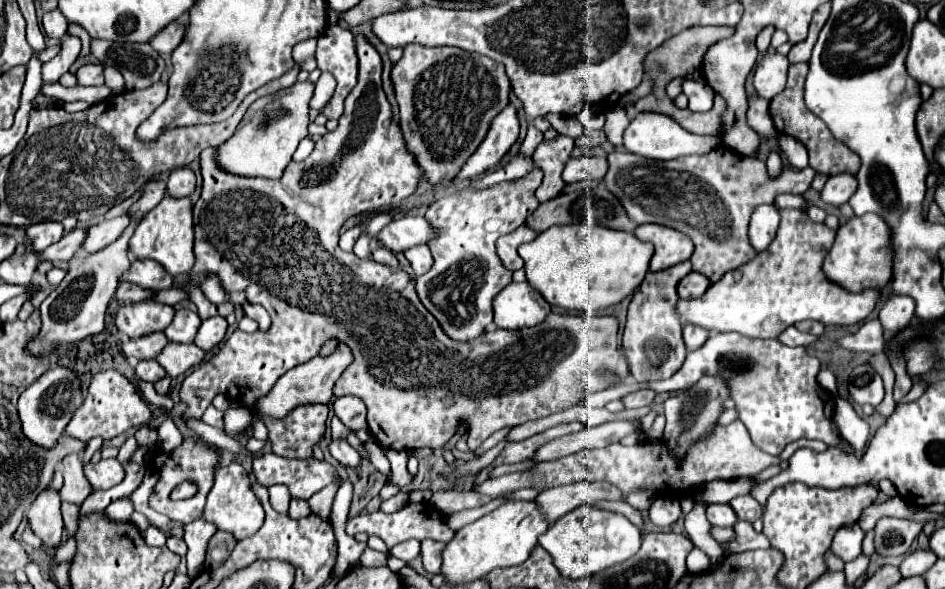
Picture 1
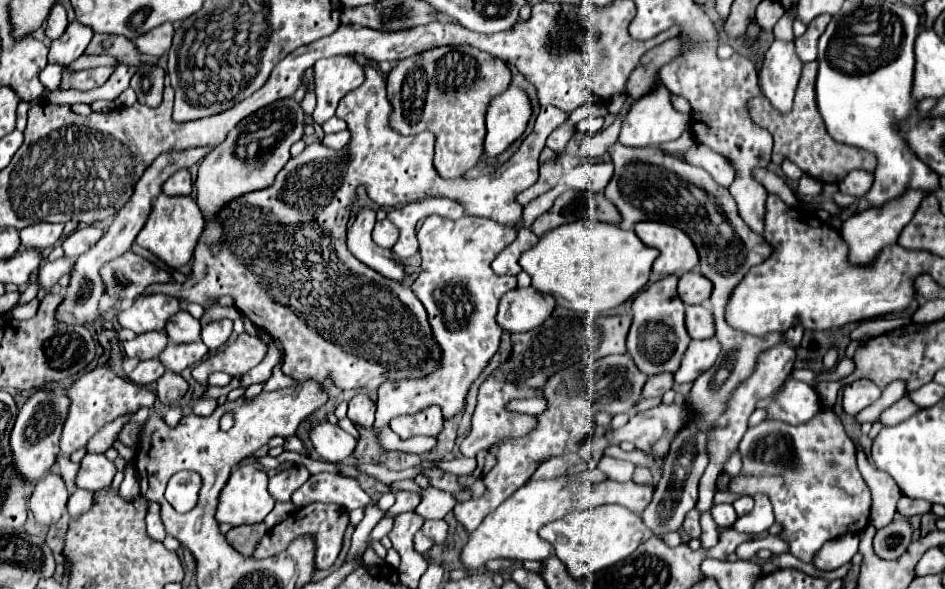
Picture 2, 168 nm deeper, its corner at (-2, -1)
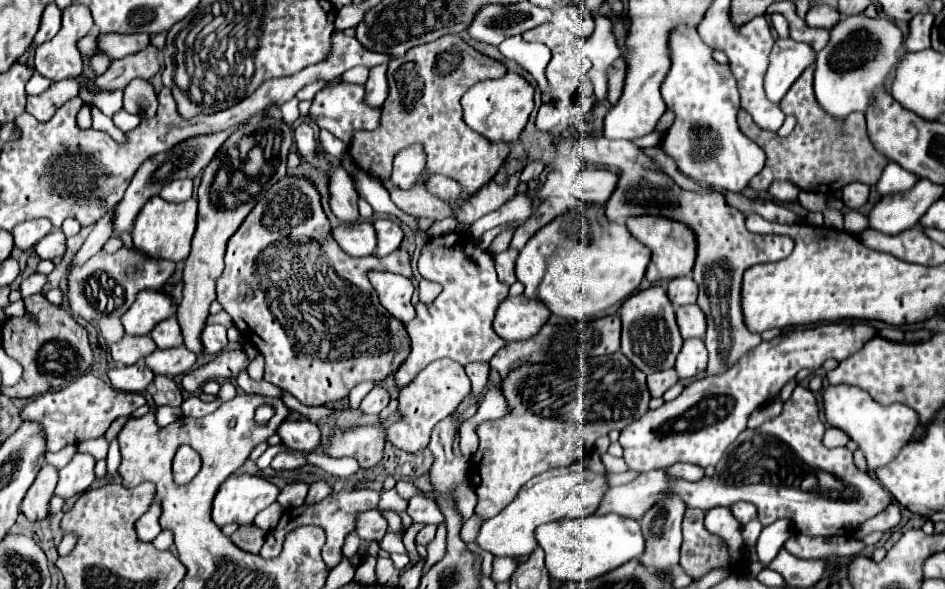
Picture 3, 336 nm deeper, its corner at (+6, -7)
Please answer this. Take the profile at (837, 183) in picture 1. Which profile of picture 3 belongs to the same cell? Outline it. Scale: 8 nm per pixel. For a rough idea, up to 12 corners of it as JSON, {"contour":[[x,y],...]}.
{"contour":[[853,181],[841,189],[843,203],[859,209],[869,197],[869,185]]}

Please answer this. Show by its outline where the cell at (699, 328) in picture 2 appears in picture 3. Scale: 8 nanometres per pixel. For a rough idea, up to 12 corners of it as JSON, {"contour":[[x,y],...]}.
{"contour":[[697,305],[675,313],[683,339],[705,335],[705,315]]}

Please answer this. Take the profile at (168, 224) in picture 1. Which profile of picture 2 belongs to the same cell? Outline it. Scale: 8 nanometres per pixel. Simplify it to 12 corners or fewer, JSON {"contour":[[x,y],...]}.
{"contour":[[161,193],[137,243],[169,267],[193,257],[196,200]]}

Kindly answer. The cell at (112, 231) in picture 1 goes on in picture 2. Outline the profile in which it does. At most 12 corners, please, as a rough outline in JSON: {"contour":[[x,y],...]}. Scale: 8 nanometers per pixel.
{"contour":[[79,227],[63,241],[65,255],[77,259],[103,235],[99,227]]}

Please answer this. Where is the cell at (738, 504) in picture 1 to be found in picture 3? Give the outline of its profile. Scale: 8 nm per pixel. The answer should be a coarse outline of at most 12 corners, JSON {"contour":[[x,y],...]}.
{"contour":[[735,503],[731,513],[741,525],[757,515],[755,505]]}

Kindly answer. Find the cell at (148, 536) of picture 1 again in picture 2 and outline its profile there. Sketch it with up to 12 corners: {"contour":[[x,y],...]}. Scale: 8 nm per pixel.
{"contour":[[149,503],[147,533],[155,541],[165,539],[159,505]]}

